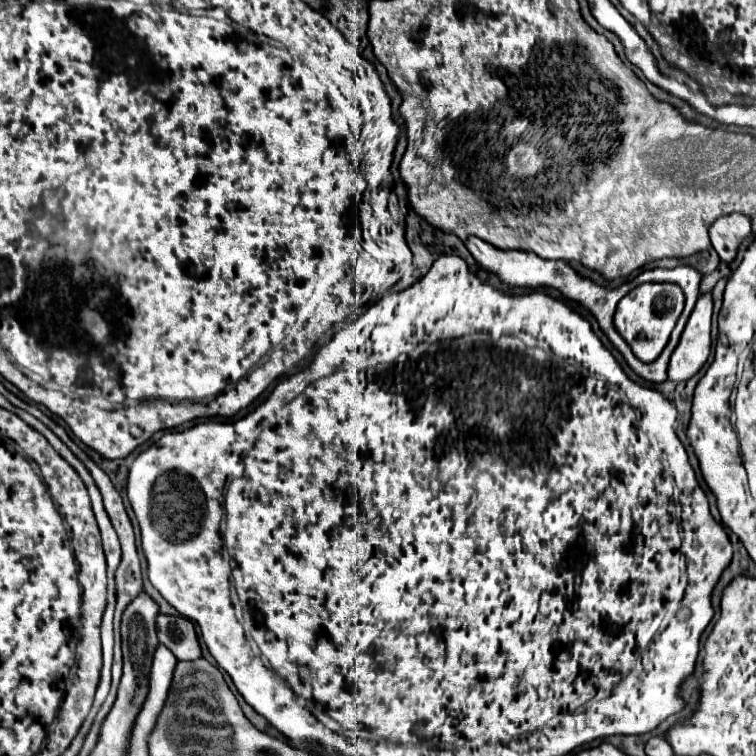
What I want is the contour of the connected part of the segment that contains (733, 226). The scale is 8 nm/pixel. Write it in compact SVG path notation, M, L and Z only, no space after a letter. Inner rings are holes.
M732 213L718 217L710 227L710 241L718 251L722 263L732 263L736 259L742 239L750 233L750 219L742 213Z

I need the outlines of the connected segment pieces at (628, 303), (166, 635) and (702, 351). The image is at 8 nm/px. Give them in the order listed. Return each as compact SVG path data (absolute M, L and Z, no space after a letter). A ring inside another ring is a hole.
M644 283L644 285L638 285L628 295L622 297L622 301L618 303L616 315L614 315L614 325L616 325L618 333L628 341L634 355L644 363L650 363L666 347L668 337L670 337L682 309L684 309L684 293L678 285ZM640 335L644 335L644 337L638 339Z
M158 615L156 619L158 639L166 645L180 661L196 661L202 657L202 649L196 637L196 629L190 619L178 615Z
M702 293L696 307L682 331L680 343L676 345L670 365L668 379L686 381L700 371L710 355L710 319L712 319L712 293Z

